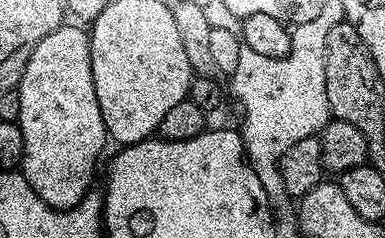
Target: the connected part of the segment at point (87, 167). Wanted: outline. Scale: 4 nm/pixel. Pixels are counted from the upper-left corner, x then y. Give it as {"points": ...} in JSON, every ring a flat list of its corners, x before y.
{"points":[[65,23,50,31,50,35,46,35,46,39,42,39,38,47,34,47,34,55,30,55,26,63,18,92,22,103,18,124,24,144,19,168,30,187,34,187,36,194,51,209,73,209,79,201,89,196,91,189,88,188,91,187,92,176,96,173,96,160,99,159,104,144,109,144,110,141,102,123,102,107,98,107,98,95,94,91,89,30,76,23]]}

